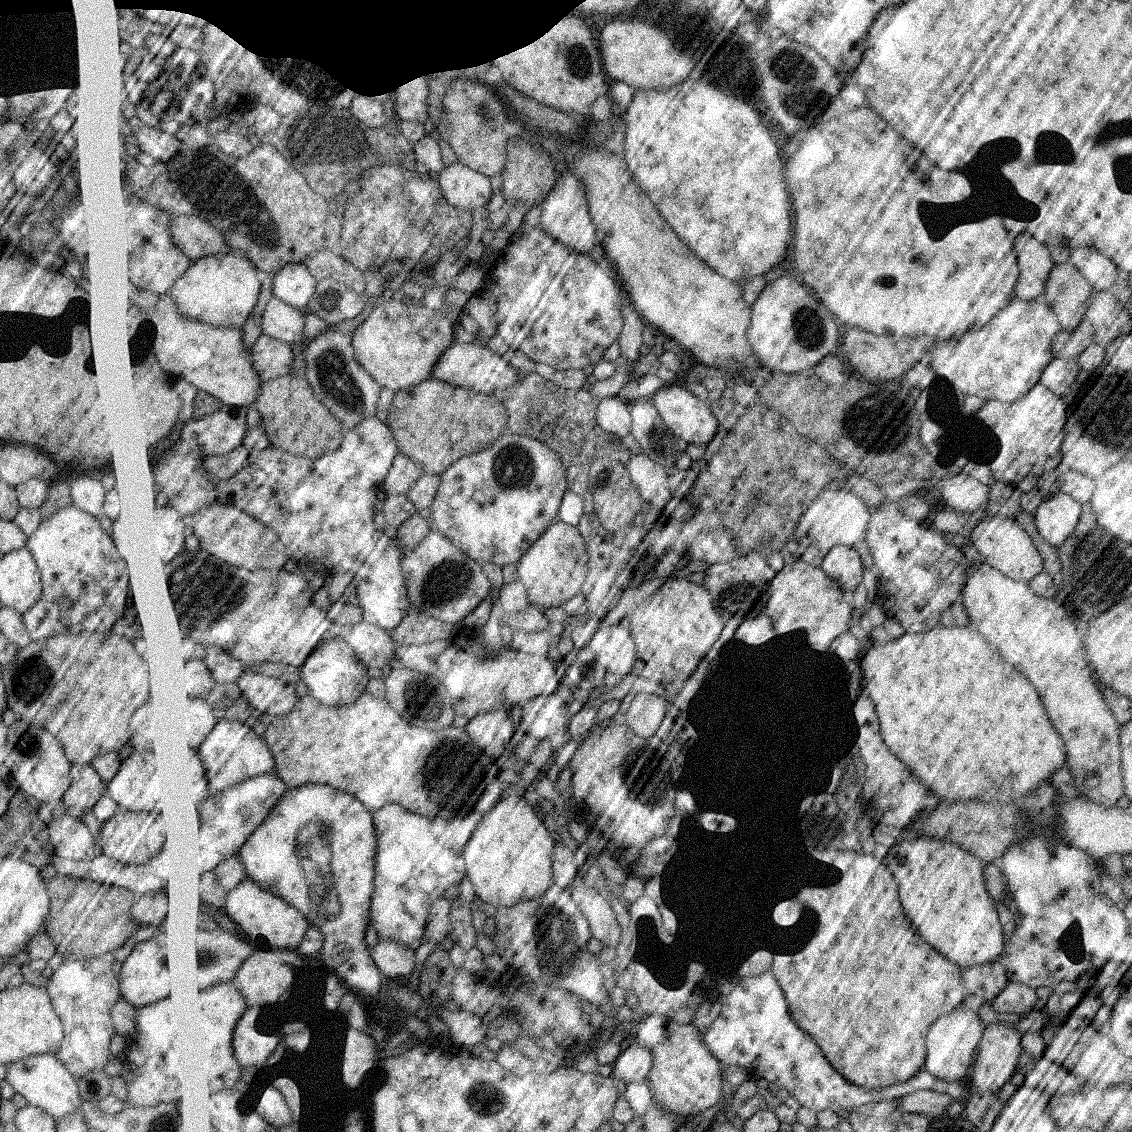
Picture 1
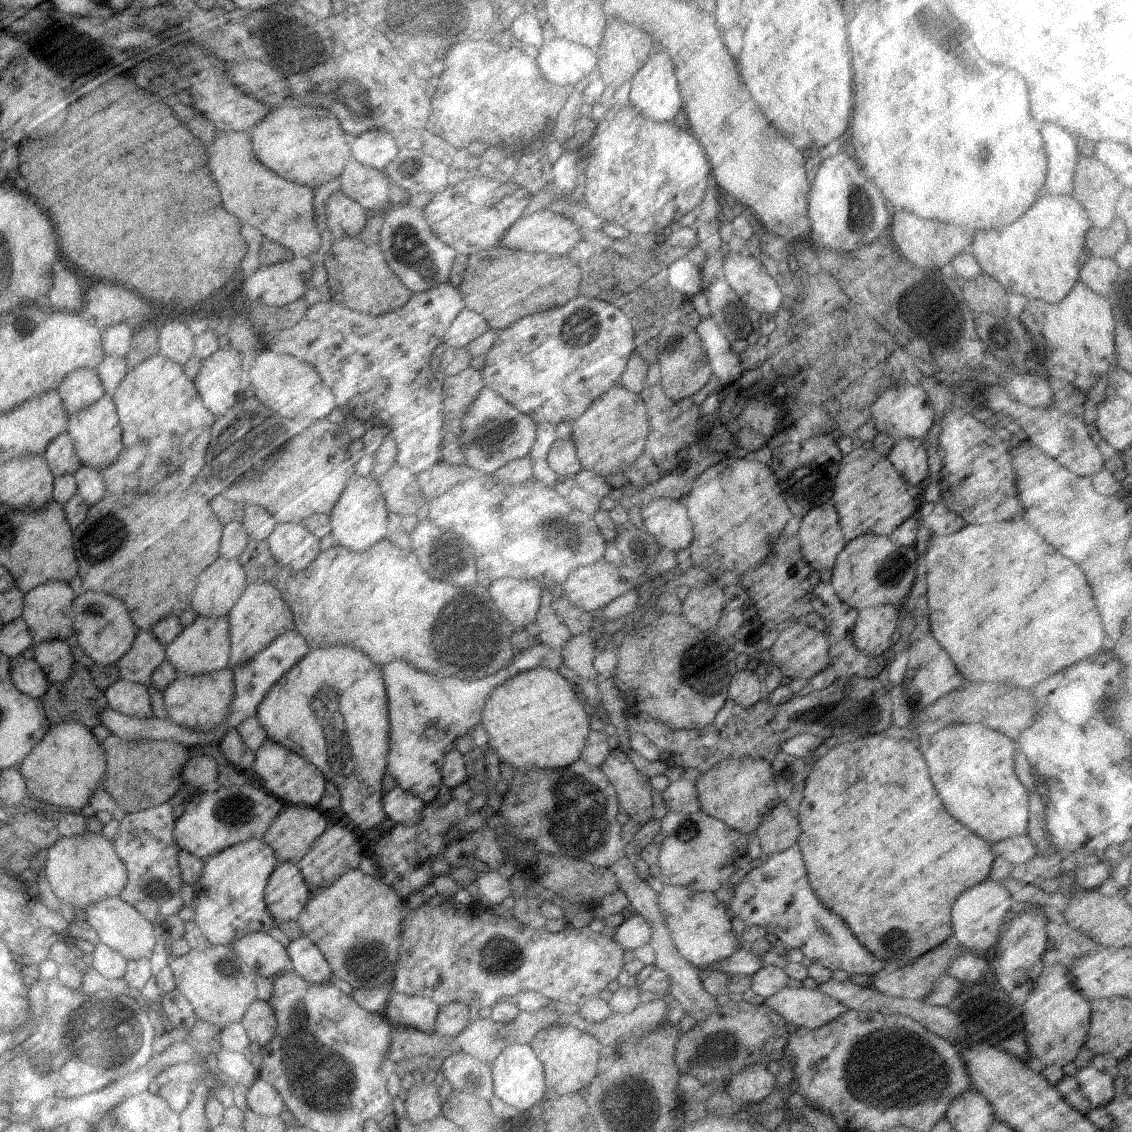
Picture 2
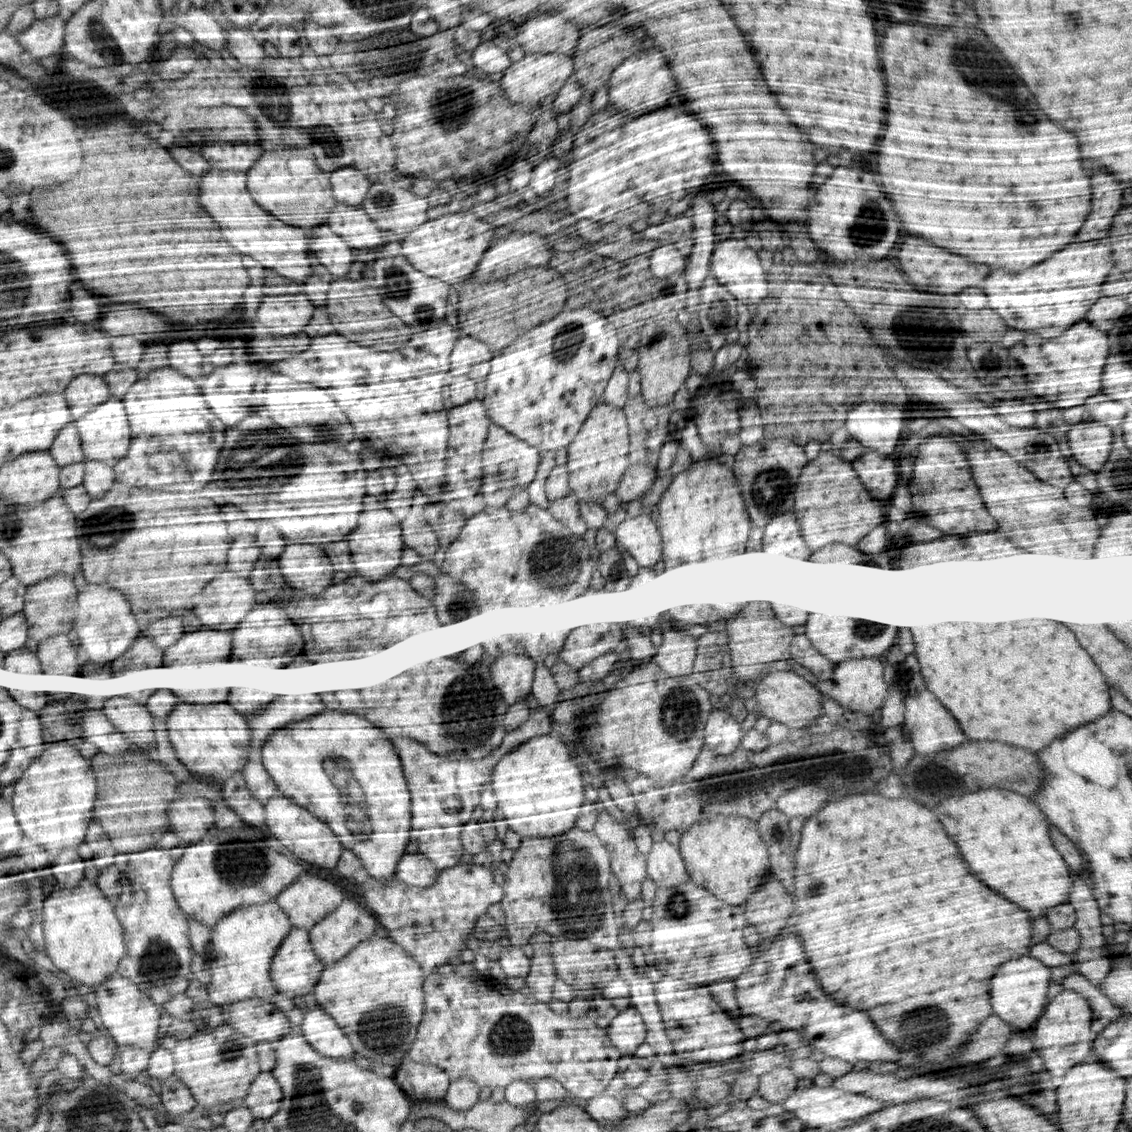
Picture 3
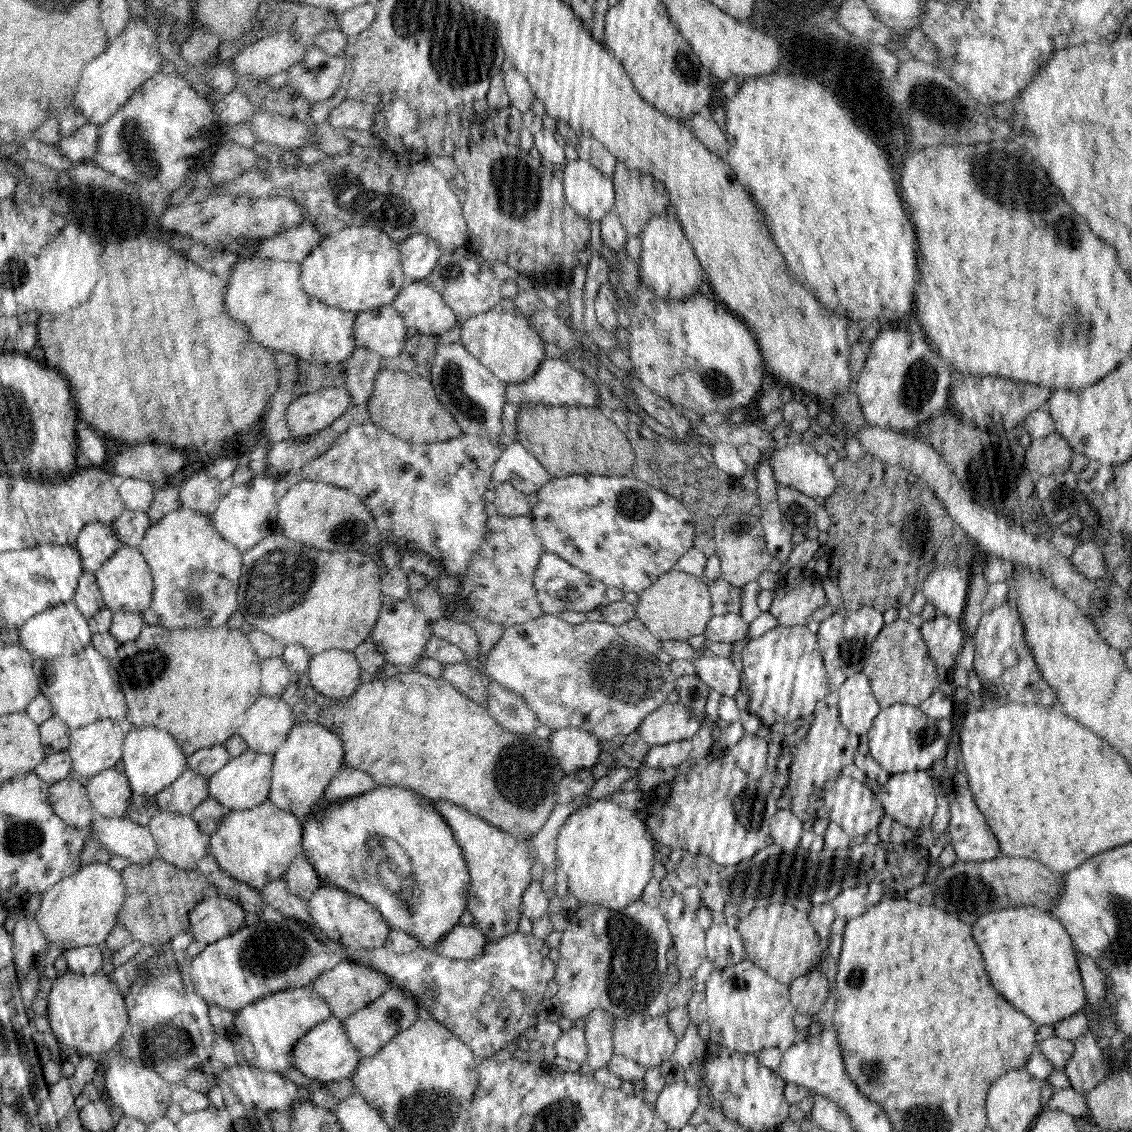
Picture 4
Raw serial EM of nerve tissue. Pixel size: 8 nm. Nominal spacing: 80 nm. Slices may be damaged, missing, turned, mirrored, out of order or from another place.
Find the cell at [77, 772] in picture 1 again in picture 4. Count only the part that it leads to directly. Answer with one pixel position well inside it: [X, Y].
[189, 791]

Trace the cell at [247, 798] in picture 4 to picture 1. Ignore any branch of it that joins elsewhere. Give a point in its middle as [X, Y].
[145, 784]

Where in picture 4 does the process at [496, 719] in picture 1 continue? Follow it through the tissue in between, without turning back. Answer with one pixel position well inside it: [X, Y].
[574, 750]

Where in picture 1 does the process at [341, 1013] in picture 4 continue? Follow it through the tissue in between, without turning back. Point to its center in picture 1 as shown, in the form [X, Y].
[267, 974]

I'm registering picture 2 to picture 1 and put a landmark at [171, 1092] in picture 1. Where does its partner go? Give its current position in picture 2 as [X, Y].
[235, 934]

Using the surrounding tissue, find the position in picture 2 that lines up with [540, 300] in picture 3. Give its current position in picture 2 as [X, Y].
[555, 284]

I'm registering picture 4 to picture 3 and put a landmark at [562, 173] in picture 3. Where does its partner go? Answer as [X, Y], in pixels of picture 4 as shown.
[615, 317]

